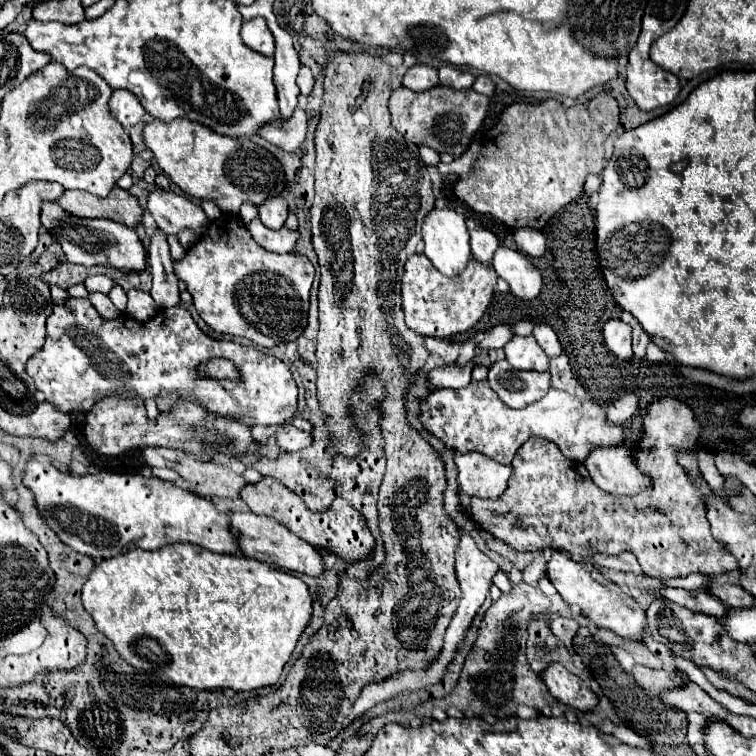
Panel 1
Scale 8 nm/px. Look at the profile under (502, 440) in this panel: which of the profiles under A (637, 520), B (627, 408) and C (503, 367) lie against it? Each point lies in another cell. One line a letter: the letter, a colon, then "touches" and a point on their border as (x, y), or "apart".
A: touches (547, 441)
B: touches (608, 421)
C: touches (511, 406)

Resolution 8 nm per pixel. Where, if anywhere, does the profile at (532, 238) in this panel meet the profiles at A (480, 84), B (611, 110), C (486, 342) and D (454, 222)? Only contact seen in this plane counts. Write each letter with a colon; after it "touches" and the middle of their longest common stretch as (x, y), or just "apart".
A: apart
B: touches (527, 227)
C: apart
D: apart

